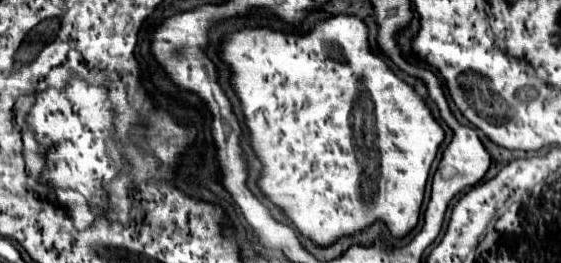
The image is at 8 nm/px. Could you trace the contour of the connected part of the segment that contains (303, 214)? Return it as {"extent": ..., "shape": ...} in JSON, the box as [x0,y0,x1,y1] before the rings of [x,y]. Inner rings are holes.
{"extent":[221,16,445,246],"shape":[[[335,16],[329,20],[317,22],[315,26],[303,30],[301,34],[281,34],[281,32],[269,30],[267,26],[243,30],[229,36],[223,42],[221,58],[233,70],[233,86],[243,104],[243,114],[247,118],[247,128],[251,132],[251,146],[257,158],[263,162],[263,178],[258,180],[258,188],[266,199],[283,208],[283,212],[293,220],[293,224],[299,228],[303,236],[311,238],[315,244],[329,246],[339,236],[359,232],[361,228],[365,228],[367,224],[375,220],[383,220],[395,238],[401,238],[411,228],[415,228],[419,218],[419,208],[423,202],[429,168],[445,138],[445,132],[441,124],[431,116],[431,110],[425,106],[425,102],[415,94],[415,90],[407,86],[399,76],[393,74],[387,60],[383,56],[373,56],[367,44],[367,28],[363,20],[359,20],[357,16]]]}

